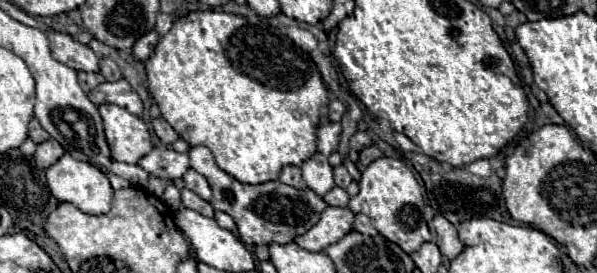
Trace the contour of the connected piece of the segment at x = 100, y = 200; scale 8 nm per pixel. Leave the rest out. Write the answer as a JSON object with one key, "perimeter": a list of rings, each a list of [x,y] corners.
{"perimeter":[[[64,154],[54,166],[46,170],[46,180],[52,196],[60,202],[70,202],[86,214],[106,214],[110,210],[114,190],[108,182],[108,176],[88,162],[78,162],[70,154]]]}

